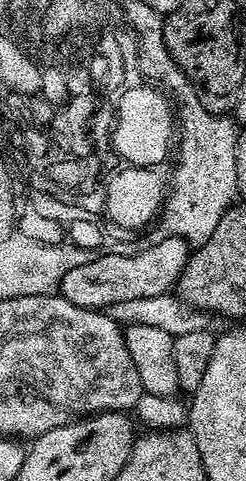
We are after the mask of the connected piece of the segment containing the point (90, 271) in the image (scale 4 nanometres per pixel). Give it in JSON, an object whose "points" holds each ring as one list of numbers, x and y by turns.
{"points":[[169,237,166,241,151,246,150,249,138,252,137,255,102,254,97,254,92,261,80,265,76,269,70,269,70,273,66,273,66,277,60,281,58,288,59,294,63,295,66,301,70,301,79,307,89,307,91,311,99,311,114,305,118,301,134,301,134,297,158,297,169,294,175,288,182,269,188,264,190,245,184,239]]}

